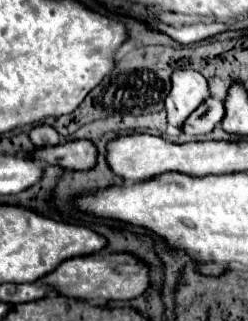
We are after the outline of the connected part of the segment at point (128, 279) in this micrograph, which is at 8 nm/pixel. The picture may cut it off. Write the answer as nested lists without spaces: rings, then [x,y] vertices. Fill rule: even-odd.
[[[95,253],[95,255],[83,255],[67,259],[43,277],[43,283],[53,285],[61,295],[67,297],[79,297],[83,301],[109,301],[109,299],[135,299],[143,295],[151,285],[151,267],[143,261],[139,261],[131,253]]]

